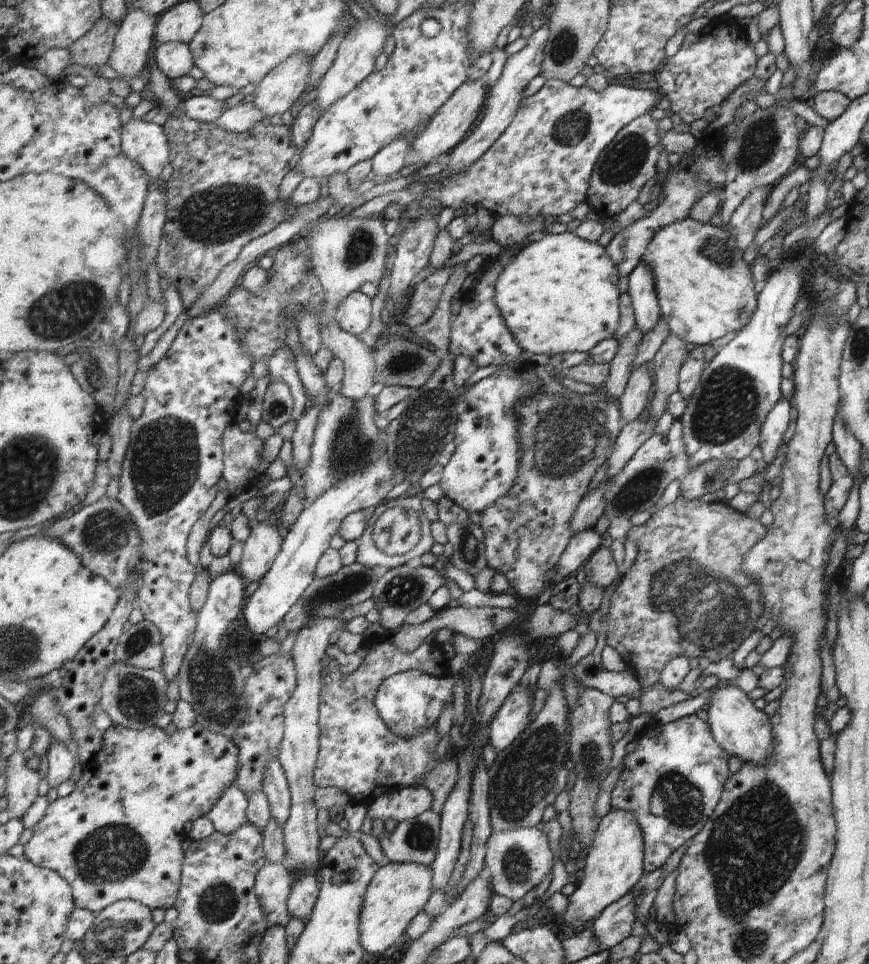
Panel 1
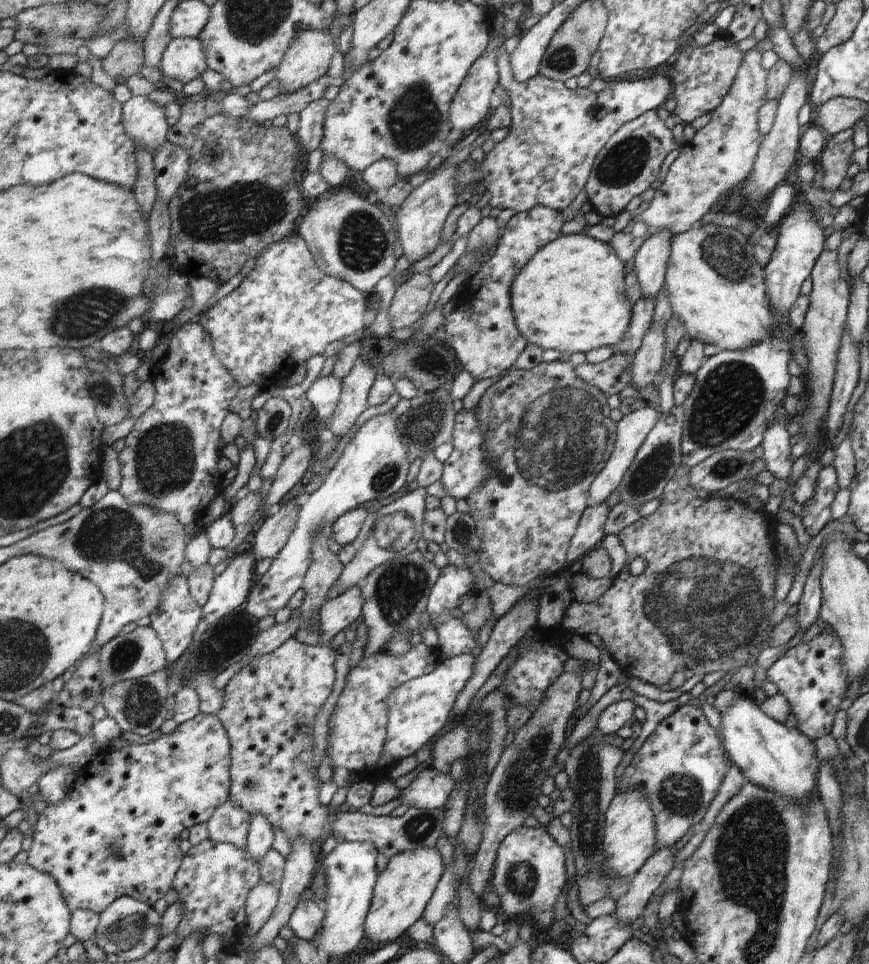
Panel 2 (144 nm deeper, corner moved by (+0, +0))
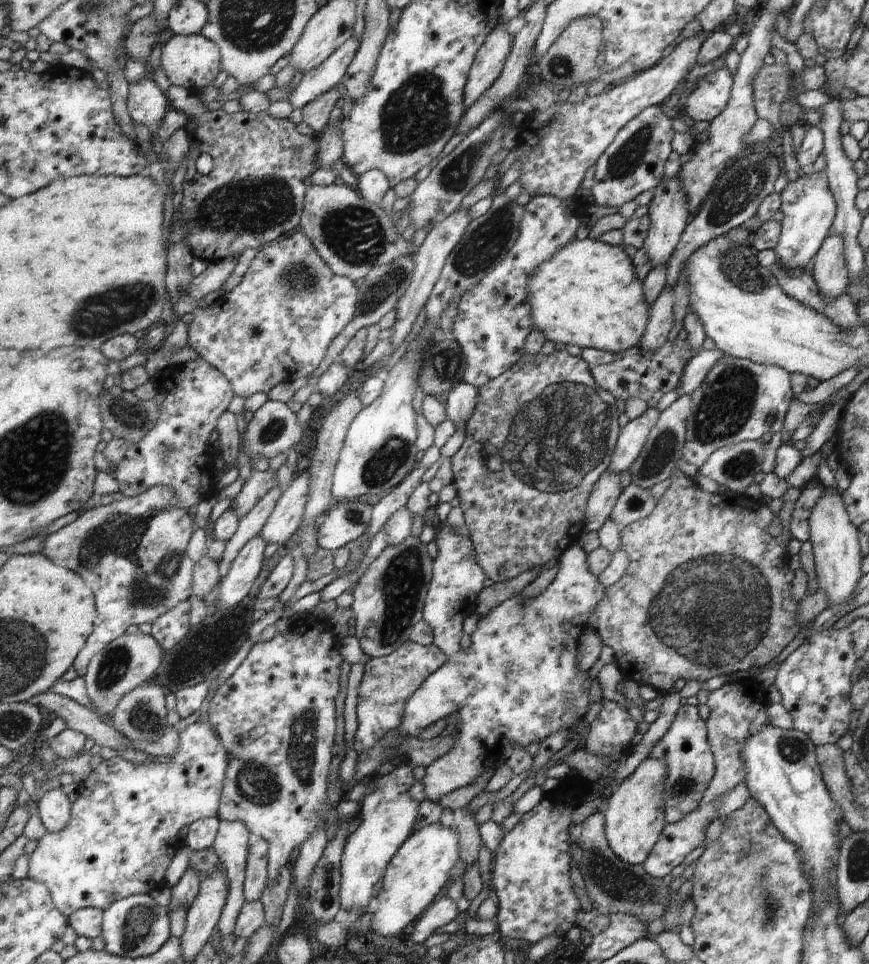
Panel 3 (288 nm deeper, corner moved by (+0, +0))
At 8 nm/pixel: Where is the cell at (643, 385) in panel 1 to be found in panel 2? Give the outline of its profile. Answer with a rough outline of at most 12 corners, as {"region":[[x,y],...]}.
{"region":[[663,326],[649,328],[633,356],[635,390],[663,368]]}

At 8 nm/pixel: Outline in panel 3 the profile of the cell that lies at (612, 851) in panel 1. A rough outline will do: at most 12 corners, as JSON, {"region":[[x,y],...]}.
{"region":[[645,758],[609,796],[605,838],[643,864],[665,826],[667,764]]}

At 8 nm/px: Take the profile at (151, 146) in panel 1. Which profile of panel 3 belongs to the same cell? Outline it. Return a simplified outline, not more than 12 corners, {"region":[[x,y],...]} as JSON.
{"region":[[149,78],[131,86],[129,112],[149,130],[167,94]]}

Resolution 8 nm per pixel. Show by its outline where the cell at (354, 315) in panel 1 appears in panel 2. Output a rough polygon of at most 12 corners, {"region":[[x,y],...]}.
{"region":[[305,238],[257,256],[201,322],[241,388],[271,390],[369,326],[371,296]]}

